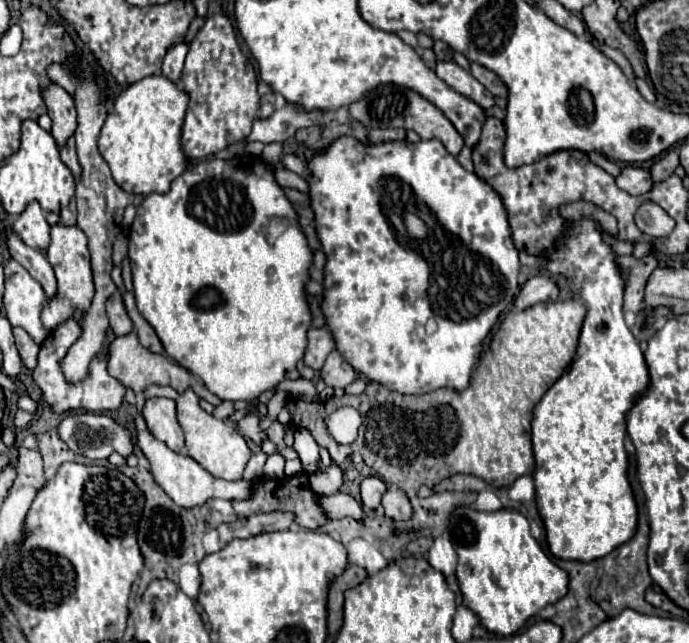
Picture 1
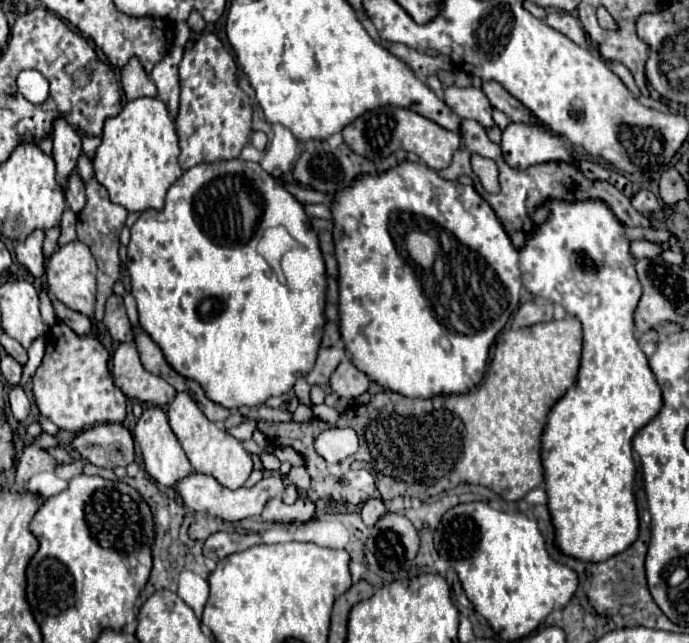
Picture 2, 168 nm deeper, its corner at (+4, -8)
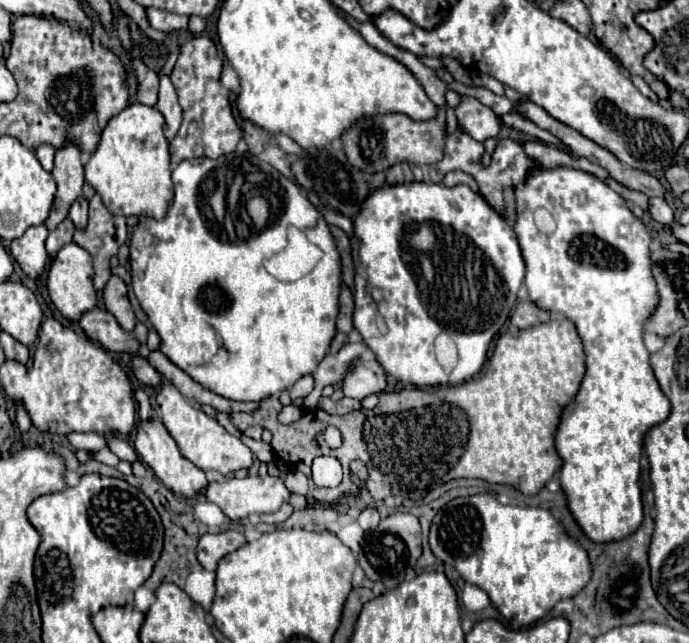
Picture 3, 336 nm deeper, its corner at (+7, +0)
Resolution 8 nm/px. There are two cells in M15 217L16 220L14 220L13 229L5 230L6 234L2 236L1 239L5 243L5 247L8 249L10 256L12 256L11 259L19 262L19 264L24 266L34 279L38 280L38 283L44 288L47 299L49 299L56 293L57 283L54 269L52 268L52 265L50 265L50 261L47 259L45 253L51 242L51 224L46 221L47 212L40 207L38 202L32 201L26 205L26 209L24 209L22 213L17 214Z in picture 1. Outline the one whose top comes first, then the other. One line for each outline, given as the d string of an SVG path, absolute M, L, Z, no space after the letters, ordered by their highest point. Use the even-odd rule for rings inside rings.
M36 201L26 205L22 213L17 214L13 229L27 246L46 251L51 242L50 227L46 220L47 212Z
M7 229L5 233L1 239L5 243L10 256L12 256L11 259L19 262L34 279L38 280L38 283L44 288L47 299L54 296L54 293L57 291L56 277L45 251L27 246L14 229Z

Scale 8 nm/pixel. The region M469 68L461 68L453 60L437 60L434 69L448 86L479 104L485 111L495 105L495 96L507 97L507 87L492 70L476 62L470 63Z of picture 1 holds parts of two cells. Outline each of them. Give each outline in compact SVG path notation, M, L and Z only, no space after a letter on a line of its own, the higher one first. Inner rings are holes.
M437 60L434 69L436 75L444 80L448 86L479 104L483 110L486 111L495 105L495 96L476 78L473 78L469 70L461 68L453 60Z
M476 62L470 63L469 68L469 72L472 74L473 78L476 78L480 84L483 84L492 95L496 97L507 97L507 87L492 70L488 70L488 68Z

